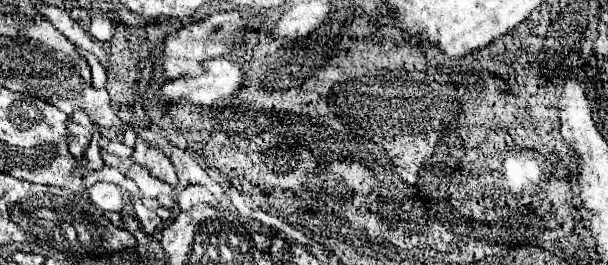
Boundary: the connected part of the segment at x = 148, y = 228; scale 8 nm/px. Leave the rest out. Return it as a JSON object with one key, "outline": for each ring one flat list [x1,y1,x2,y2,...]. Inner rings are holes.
{"outline":[[134,197,134,215,136,215,138,221,142,223,144,231,150,233,150,235,152,235,156,227,162,223,162,219,160,219,152,209,148,209,148,207,142,203,142,197]]}

